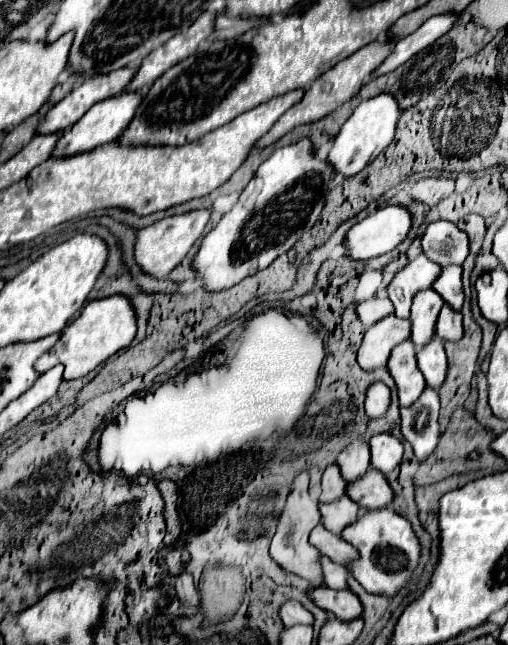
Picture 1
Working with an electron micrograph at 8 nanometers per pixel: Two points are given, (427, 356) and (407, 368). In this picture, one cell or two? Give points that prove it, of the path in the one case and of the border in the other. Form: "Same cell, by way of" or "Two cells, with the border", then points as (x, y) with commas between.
Two cells, with the border (416, 348), (418, 368), (420, 369), (420, 372), (422, 372), (424, 378), (426, 379), (427, 387)

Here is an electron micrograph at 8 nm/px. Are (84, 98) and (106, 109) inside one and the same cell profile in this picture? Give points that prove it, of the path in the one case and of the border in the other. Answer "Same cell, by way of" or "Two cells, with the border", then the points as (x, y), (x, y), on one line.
Two cells, with the border (63, 131), (76, 124), (100, 100), (119, 96), (120, 92), (125, 91)

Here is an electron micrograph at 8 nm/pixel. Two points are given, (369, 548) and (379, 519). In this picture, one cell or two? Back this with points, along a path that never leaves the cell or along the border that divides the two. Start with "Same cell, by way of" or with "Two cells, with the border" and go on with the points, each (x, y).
Same cell, by way of (371, 534)

